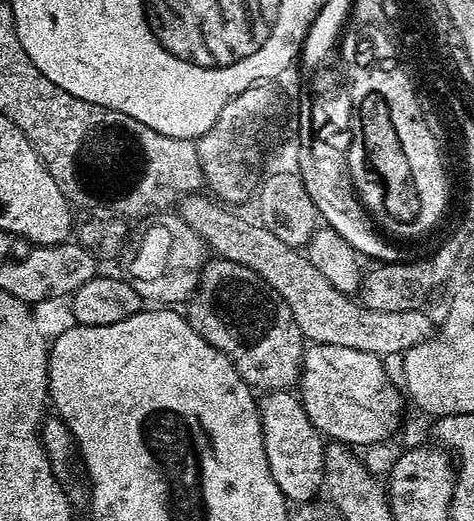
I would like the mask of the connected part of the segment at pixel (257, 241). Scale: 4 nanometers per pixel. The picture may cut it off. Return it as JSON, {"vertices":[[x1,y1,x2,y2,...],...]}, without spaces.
{"vertices":[[194,192,183,195,176,205,177,216,182,219,198,236,205,240,209,250,219,258,236,261,252,269,264,281,276,289,284,297,289,309,292,310,293,319,300,328,303,338,309,342,344,345,344,349,360,349,364,353,372,353,379,357,388,355,402,355,408,349,420,345,431,335,435,334,436,323,426,316,425,310,421,311,397,311,396,313,384,313,376,309,363,307,361,302,355,301,351,296,340,293,334,285,329,284,328,279,314,265,309,258,297,248,290,247,280,237,268,230,263,224,256,224,230,212,227,206,216,202,213,198,204,197,205,194]]}

